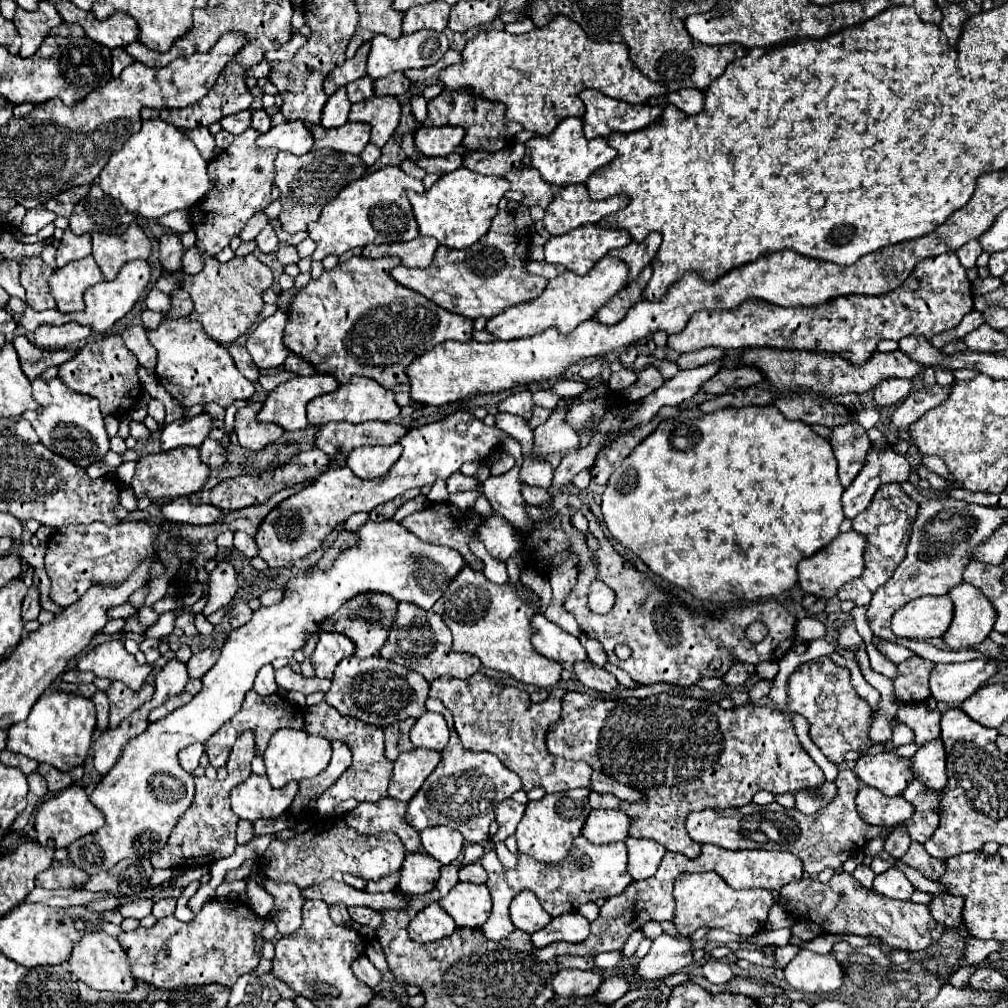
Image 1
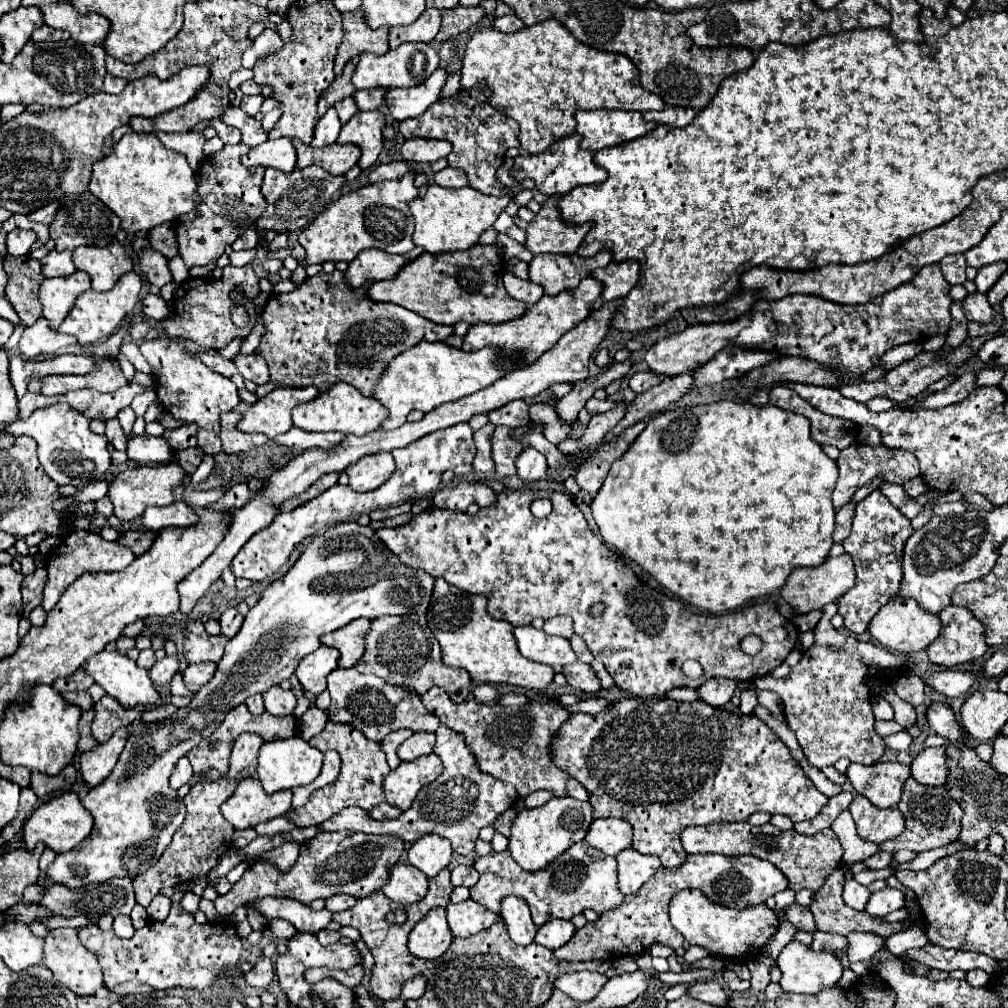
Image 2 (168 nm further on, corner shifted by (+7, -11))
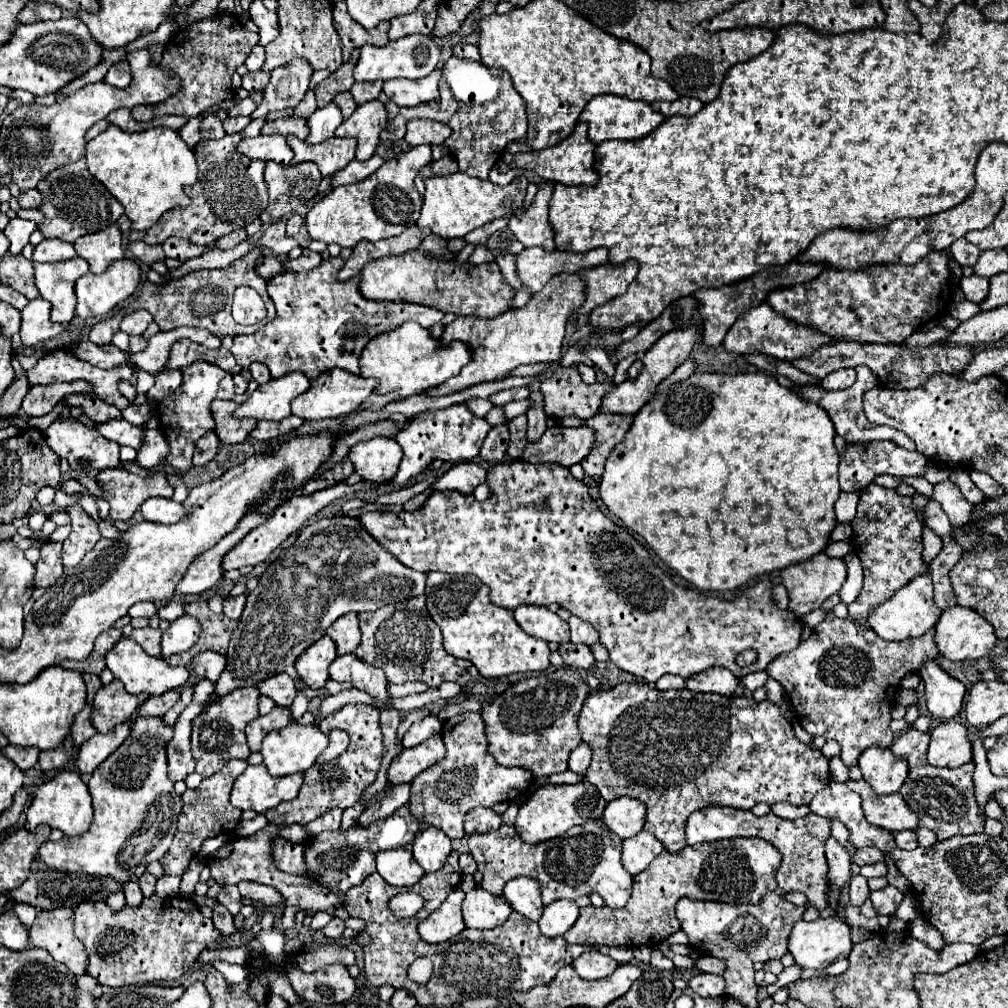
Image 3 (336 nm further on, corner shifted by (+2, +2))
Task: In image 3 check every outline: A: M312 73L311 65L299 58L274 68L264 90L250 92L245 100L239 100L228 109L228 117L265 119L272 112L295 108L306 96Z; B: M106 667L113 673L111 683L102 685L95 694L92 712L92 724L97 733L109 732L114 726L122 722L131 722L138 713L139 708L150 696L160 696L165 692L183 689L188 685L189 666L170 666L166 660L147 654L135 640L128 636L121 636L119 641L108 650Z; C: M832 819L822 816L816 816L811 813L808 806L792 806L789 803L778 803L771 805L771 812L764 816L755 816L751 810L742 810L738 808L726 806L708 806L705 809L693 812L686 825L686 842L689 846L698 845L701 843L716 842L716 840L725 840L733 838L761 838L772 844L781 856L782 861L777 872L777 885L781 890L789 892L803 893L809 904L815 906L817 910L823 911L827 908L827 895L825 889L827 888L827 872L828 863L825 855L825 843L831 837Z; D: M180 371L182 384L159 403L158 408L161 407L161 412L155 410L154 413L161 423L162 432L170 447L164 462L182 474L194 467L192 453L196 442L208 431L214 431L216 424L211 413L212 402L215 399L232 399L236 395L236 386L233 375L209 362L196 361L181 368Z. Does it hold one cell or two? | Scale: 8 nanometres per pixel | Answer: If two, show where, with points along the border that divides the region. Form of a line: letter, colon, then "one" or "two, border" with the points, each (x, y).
A: two, border (262, 91), (263, 97), (250, 116)
B: two, border (114, 679), (117, 679), (133, 694), (145, 692), (150, 695)
C: two, border (771, 812), (786, 819), (796, 819), (810, 813)
D: one

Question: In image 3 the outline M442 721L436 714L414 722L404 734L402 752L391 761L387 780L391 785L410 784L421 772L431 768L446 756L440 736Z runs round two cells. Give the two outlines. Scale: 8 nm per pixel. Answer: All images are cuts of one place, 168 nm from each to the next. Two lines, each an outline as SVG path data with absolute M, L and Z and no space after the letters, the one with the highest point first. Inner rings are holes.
M428 714L428 716L414 722L409 727L406 734L404 734L403 748L414 748L415 746L422 744L425 740L432 738L432 736L438 736L441 733L442 721L436 714Z
M440 735L432 736L414 748L402 748L402 752L395 756L387 770L388 783L411 785L416 776L443 760L445 756L445 743Z

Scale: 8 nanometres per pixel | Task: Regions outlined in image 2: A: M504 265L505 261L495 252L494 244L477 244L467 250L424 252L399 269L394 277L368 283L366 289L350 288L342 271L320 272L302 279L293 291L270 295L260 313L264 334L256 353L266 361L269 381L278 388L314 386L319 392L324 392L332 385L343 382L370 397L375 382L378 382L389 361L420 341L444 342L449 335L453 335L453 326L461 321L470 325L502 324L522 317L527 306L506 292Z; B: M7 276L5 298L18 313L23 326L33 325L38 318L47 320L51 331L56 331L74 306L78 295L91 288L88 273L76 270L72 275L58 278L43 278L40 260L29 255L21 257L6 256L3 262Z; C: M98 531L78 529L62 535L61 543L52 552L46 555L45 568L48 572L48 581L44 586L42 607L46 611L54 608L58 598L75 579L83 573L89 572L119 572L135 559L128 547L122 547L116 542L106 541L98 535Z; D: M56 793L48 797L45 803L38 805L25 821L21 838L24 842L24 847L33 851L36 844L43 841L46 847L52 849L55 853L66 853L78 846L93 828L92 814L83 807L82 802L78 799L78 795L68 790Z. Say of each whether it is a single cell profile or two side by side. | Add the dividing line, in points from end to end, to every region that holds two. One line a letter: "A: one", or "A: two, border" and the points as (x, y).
A: two, border (366, 289), (364, 292), (374, 301), (392, 302), (434, 322), (450, 324), (452, 326)
B: two, border (43, 278), (37, 290), (37, 298), (43, 315)
C: one
D: one

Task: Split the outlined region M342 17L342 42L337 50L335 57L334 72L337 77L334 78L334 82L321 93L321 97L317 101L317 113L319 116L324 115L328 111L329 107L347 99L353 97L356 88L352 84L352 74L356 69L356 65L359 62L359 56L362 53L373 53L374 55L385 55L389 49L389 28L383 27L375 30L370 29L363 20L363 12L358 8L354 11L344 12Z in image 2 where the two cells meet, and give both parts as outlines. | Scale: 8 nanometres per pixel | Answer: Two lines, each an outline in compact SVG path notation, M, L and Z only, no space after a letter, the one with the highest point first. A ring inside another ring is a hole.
M358 8L344 12L342 17L342 42L335 57L334 72L336 76L343 73L346 63L362 53L385 55L389 49L389 28L370 29L363 20L363 12Z
M359 56L350 59L346 66L343 67L342 75L335 77L334 82L321 93L321 97L317 101L317 113L319 116L324 115L329 107L342 101L342 99L353 97L356 88L351 80L358 62Z

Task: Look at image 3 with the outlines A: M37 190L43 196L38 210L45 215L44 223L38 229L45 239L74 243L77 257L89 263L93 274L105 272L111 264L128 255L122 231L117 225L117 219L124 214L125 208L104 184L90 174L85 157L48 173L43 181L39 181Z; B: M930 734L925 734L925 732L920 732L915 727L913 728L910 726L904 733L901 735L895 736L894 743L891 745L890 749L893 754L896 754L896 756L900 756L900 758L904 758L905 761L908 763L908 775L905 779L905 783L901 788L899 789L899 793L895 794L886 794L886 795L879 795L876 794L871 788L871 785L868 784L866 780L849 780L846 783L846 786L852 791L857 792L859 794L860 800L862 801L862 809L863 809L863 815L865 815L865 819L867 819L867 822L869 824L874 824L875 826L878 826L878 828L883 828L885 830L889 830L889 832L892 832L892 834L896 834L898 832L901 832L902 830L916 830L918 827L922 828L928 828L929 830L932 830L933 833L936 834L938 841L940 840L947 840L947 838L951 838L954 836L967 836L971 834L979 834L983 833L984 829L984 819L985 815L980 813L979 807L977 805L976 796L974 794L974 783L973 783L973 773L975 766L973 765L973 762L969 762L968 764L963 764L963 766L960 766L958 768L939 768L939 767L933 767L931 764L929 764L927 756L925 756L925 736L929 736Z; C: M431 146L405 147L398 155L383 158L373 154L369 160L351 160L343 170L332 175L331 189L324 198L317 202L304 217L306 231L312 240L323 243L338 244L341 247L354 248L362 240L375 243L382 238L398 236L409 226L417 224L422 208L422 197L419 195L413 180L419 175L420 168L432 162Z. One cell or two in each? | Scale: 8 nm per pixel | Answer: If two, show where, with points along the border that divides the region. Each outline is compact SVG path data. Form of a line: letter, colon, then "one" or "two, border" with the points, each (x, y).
A: two, border (116, 223), (101, 230), (82, 235), (74, 243)
B: two, border (900, 792), (906, 805), (917, 817), (918, 826)
C: two, border (387, 158), (380, 167), (359, 181), (331, 188)

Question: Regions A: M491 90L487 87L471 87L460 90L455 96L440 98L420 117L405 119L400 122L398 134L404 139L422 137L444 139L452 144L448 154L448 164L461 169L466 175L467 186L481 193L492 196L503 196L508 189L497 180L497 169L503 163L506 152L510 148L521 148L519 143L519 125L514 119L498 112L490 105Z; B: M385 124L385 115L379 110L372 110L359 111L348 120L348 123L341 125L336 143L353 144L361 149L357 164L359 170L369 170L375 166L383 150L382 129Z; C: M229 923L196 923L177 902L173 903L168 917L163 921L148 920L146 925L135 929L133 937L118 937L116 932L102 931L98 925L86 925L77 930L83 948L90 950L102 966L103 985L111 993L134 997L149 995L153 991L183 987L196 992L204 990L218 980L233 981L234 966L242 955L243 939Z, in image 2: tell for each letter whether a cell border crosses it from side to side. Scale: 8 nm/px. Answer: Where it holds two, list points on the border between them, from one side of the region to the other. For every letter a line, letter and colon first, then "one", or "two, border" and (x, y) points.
A: one
B: one
C: one

